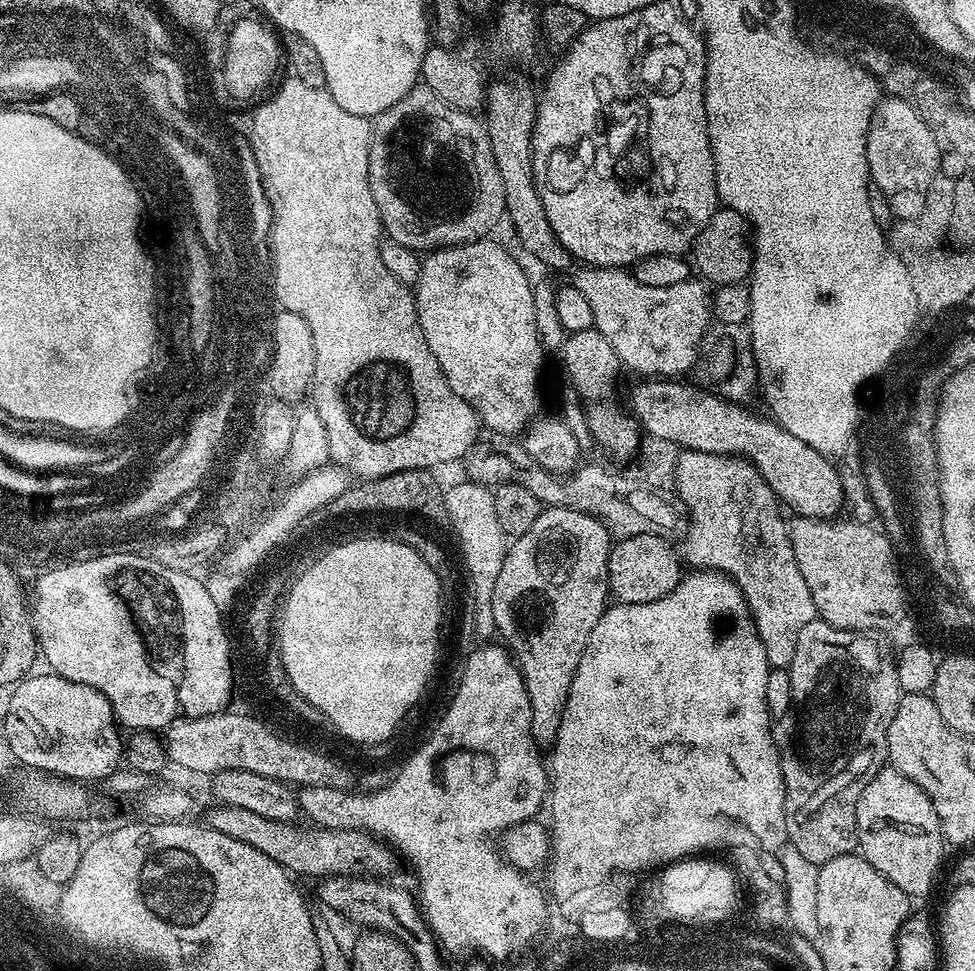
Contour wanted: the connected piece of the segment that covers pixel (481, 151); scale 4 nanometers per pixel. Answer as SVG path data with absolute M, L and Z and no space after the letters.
M417 86L405 94L401 100L394 102L388 112L375 117L372 126L372 141L370 142L370 158L368 159L368 177L370 178L370 194L374 194L374 202L380 211L380 222L387 239L393 244L401 244L411 248L417 254L427 253L437 248L452 247L465 244L467 239L480 235L487 231L491 224L505 219L506 194L502 190L502 174L498 174L498 166L494 162L494 150L490 146L488 129L483 119L475 120L477 117L470 112L464 112L461 108L452 108L434 90L427 86Z

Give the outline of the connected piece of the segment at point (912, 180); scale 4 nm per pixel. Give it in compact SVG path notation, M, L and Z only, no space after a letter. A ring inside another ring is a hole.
M895 98L881 99L877 104L872 121L868 127L866 138L866 158L868 159L868 175L871 183L884 195L888 208L893 217L898 220L914 220L922 216L922 206L926 206L925 188L928 186L929 176L932 176L932 169L936 167L936 146L934 134L926 122L910 107L904 100Z

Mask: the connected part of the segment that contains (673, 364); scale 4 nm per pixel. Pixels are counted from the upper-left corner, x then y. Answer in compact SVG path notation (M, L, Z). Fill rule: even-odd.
M580 266L572 274L571 287L586 294L586 302L590 302L594 310L594 326L602 338L614 346L614 354L618 354L627 371L629 368L632 372L641 372L639 375L644 378L680 378L698 360L710 321L710 292L703 288L705 285L699 279L689 278L678 282L678 286L645 286L631 271L619 268Z

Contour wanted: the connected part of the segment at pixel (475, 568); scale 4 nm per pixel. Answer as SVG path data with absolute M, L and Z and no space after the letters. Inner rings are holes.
M473 482L469 487L456 488L448 496L448 508L451 509L456 527L459 528L464 541L464 551L468 556L468 564L475 580L475 597L477 599L477 624L474 632L481 641L493 639L496 627L494 626L494 610L492 609L492 595L494 582L498 573L502 571L502 562L507 552L509 541L500 540L503 531L498 522L498 510L491 487Z

